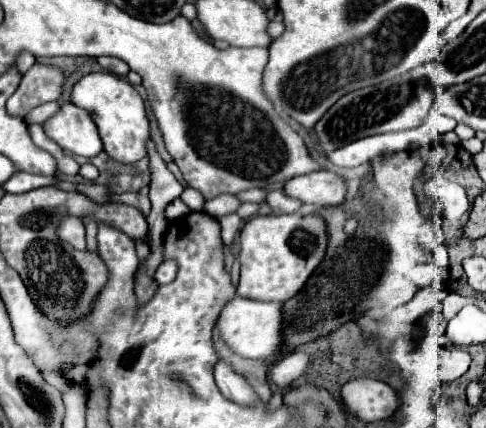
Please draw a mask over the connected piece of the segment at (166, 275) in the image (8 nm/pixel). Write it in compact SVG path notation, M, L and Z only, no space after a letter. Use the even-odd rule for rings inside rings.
M165 259L165 261L159 265L157 273L155 273L157 283L159 283L159 285L167 285L167 283L171 283L175 277L177 277L177 263L175 263L173 259Z

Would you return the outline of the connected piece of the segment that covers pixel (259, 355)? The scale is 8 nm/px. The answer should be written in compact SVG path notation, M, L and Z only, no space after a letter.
M233 297L221 311L217 319L221 337L229 347L241 357L263 359L265 347L279 347L283 351L283 303L279 301L253 301L245 297Z

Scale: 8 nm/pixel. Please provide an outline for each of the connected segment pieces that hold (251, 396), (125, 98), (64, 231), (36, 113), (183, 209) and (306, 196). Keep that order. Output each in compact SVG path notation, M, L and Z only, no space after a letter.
M219 361L215 365L215 381L223 391L223 395L227 395L227 399L237 403L255 403L255 397L257 397L255 389L249 385L249 381L241 373L233 369L231 363Z
M89 73L75 83L71 103L89 111L103 141L103 151L111 159L119 163L135 163L147 155L145 141L149 139L149 119L141 95L129 81L111 73Z
M63 217L59 227L57 227L57 237L61 241L67 241L69 245L73 245L75 249L79 251L85 251L85 227L83 227L83 221L79 217Z
M55 101L39 105L39 107L35 107L33 111L29 111L25 115L25 121L27 123L43 123L43 119L49 119L57 109L59 109L59 103L55 103Z
M177 198L167 205L165 216L168 220L175 220L188 215L190 212L191 211L186 204L180 198Z
M323 169L287 181L285 193L303 203L315 203L319 207L325 207L325 205L341 205L345 201L347 187L337 173Z

